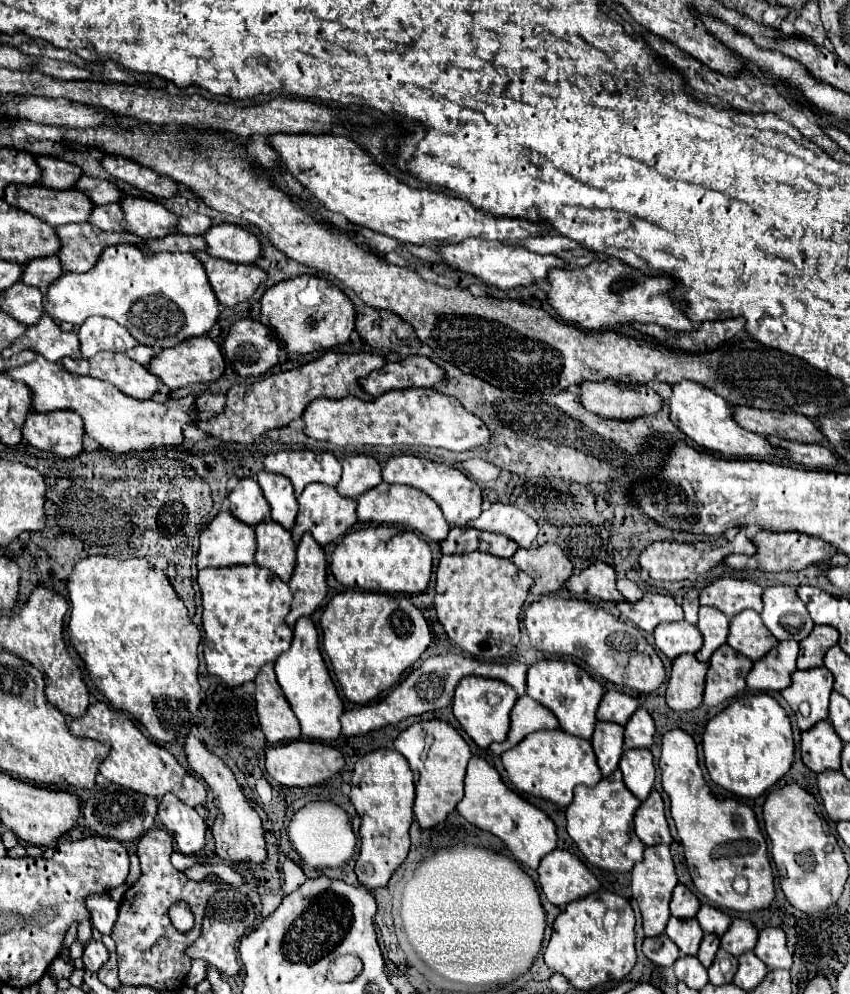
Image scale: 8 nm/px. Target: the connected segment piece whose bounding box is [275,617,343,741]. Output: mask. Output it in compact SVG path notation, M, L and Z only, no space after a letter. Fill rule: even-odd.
M303 617L293 627L293 643L291 649L285 651L275 661L275 675L277 681L295 713L295 717L301 723L301 735L305 739L315 741L333 741L341 733L339 717L343 713L343 701L331 681L331 675L327 671L327 665L319 653L319 637L317 629L311 623L309 617Z

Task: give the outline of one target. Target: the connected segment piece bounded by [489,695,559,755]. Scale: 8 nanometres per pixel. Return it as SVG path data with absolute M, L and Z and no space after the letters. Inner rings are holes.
M523 695L517 699L513 711L511 711L511 729L503 743L493 743L489 749L497 755L503 751L515 747L519 741L523 741L529 733L541 731L541 729L557 729L559 721L557 717L537 701L533 701L529 695Z

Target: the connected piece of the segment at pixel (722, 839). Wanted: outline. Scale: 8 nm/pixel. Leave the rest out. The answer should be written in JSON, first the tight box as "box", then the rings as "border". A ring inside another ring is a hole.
{"box":[661,729,775,913],"border":[[[681,729],[663,735],[661,743],[661,779],[663,789],[671,799],[671,817],[685,847],[689,875],[701,895],[721,909],[741,913],[767,909],[775,897],[773,871],[767,857],[767,843],[751,807],[741,801],[719,801],[707,787],[697,763],[697,743]],[[745,875],[749,881],[747,893],[739,895],[733,889],[733,879]]]}

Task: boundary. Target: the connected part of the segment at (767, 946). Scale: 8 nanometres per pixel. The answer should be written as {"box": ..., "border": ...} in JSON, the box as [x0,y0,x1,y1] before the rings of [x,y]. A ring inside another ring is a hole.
{"box":[753,927,793,971],"border":[[[767,927],[759,933],[757,945],[753,953],[767,965],[769,971],[773,969],[791,969],[793,957],[787,949],[785,933],[779,927]]]}

